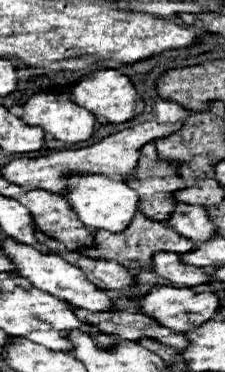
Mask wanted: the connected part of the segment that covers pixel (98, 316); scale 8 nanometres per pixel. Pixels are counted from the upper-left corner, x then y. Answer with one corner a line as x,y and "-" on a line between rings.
74,307
74,313
82,323
96,327
102,333
114,333
128,341
138,341
140,337
150,337
150,339
156,339
156,341
176,347
176,349
184,349
188,345
188,339
184,339
184,335
164,329
154,319
148,319
144,313
130,313
130,311
92,313
88,309
78,309
78,307

